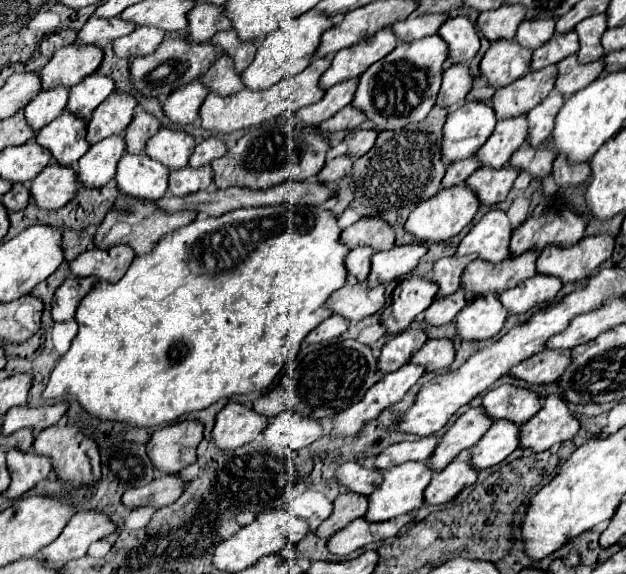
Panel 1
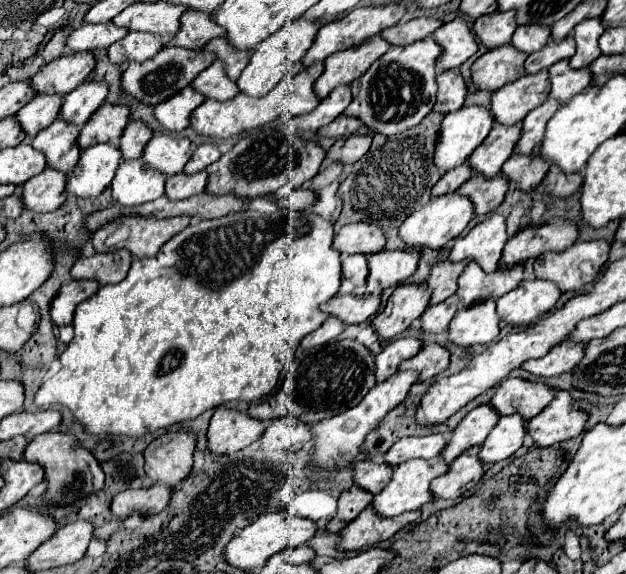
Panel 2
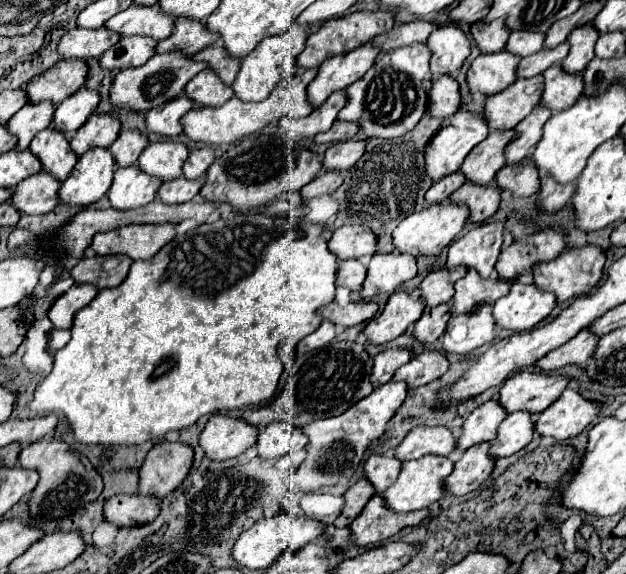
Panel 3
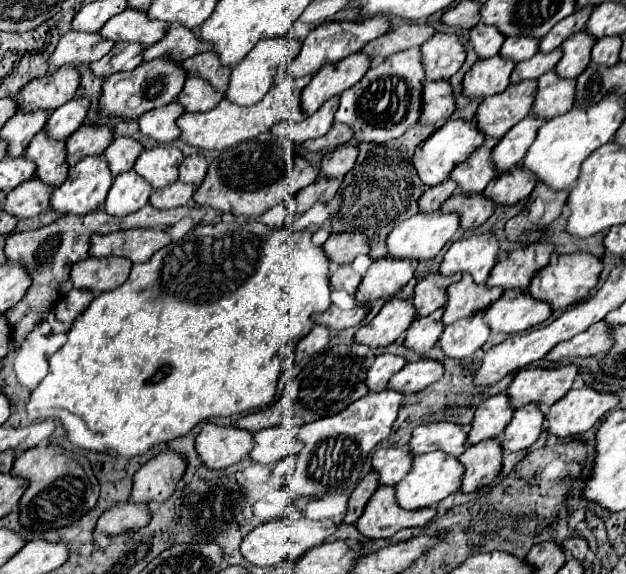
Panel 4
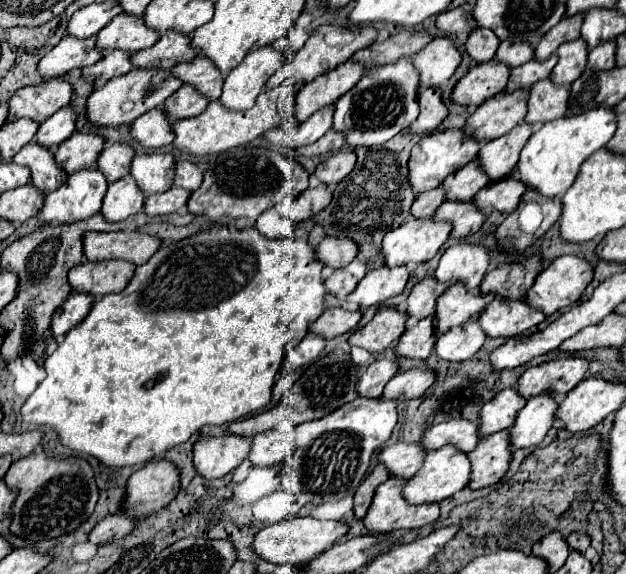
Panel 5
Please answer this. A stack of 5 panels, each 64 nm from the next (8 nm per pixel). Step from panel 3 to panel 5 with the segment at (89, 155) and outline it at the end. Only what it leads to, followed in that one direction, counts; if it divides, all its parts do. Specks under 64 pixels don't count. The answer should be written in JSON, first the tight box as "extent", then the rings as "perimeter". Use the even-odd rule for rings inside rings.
{"extent":[38,166,108,226],"perimeter":[[[98,166],[92,168],[82,168],[76,170],[68,176],[66,184],[62,184],[58,190],[46,194],[44,200],[44,208],[38,214],[38,220],[50,226],[58,226],[58,224],[70,224],[70,222],[78,222],[78,220],[86,220],[94,214],[100,212],[102,208],[102,198],[106,196],[108,190],[108,180],[106,176],[100,172]]]}

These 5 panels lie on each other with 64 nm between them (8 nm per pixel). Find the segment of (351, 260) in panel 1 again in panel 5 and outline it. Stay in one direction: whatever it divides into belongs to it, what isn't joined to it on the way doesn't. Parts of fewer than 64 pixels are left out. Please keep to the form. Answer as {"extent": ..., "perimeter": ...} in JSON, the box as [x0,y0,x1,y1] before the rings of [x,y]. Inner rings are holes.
{"extent":[326,268,358,296],"perimeter":[[[344,268],[334,270],[328,278],[326,278],[326,290],[334,296],[348,296],[354,292],[354,288],[358,286],[358,278],[352,276],[350,272],[346,272]]]}

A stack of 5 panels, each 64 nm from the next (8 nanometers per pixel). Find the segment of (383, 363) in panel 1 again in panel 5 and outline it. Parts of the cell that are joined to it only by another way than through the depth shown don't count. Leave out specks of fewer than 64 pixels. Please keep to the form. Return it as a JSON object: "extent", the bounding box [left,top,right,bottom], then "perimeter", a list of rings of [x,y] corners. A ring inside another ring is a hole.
{"extent":[358,358,398,398],"perimeter":[[[380,358],[374,364],[370,364],[366,368],[366,372],[362,374],[360,382],[358,382],[358,392],[360,396],[366,398],[378,398],[382,396],[384,386],[388,384],[388,380],[398,372],[398,360],[388,360],[388,358]]]}

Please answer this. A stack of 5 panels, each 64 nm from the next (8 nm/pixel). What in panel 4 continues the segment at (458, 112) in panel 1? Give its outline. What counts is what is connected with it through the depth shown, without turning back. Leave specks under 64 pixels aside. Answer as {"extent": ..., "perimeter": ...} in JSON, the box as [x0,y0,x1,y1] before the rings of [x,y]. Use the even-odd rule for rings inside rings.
{"extent":[414,120,486,186],"perimeter":[[[448,120],[444,126],[440,126],[424,144],[420,144],[420,148],[414,154],[414,166],[418,170],[418,176],[424,180],[426,186],[434,186],[444,182],[450,172],[464,162],[482,142],[486,140],[486,136],[478,130],[478,124],[472,120]]]}

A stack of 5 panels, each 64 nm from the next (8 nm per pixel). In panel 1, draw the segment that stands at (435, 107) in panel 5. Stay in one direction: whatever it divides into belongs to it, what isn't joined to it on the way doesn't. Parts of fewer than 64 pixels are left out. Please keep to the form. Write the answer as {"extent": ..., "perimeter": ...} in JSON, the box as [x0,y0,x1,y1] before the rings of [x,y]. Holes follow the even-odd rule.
{"extent":[438,64,472,108],"perimeter":[[[452,64],[444,70],[444,80],[438,96],[438,106],[458,108],[472,88],[472,74],[468,64]]]}

